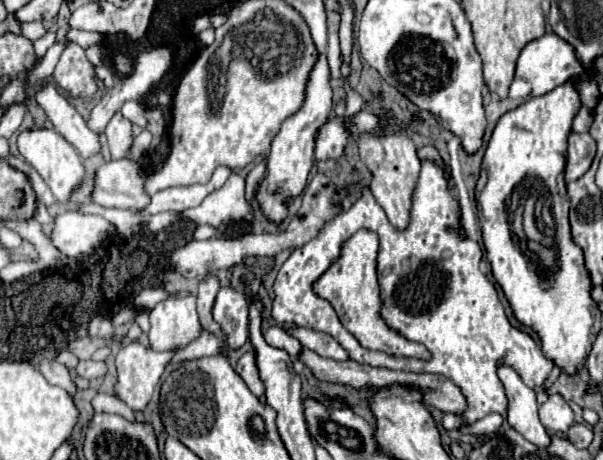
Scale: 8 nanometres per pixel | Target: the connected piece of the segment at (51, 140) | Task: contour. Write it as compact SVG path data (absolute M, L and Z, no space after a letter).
M28 130L28 132L22 132L18 136L18 150L26 158L26 162L34 166L34 170L42 176L42 180L48 184L48 188L52 190L52 194L60 202L68 202L72 192L84 180L84 164L82 164L80 154L56 130Z

